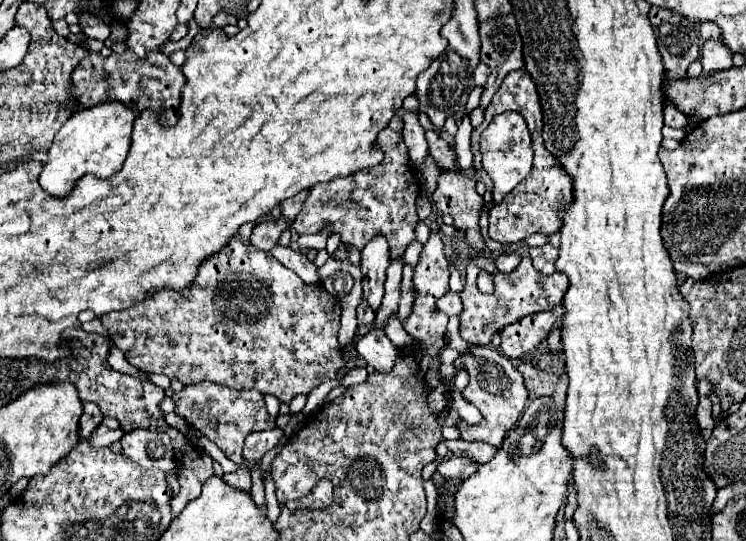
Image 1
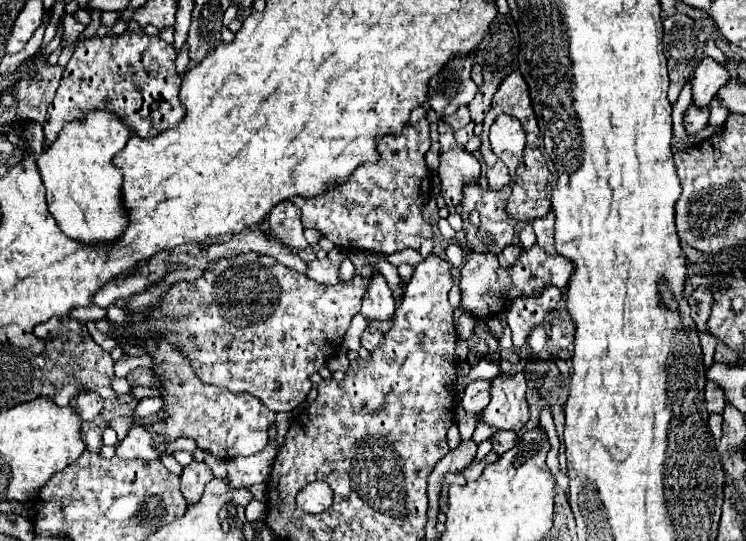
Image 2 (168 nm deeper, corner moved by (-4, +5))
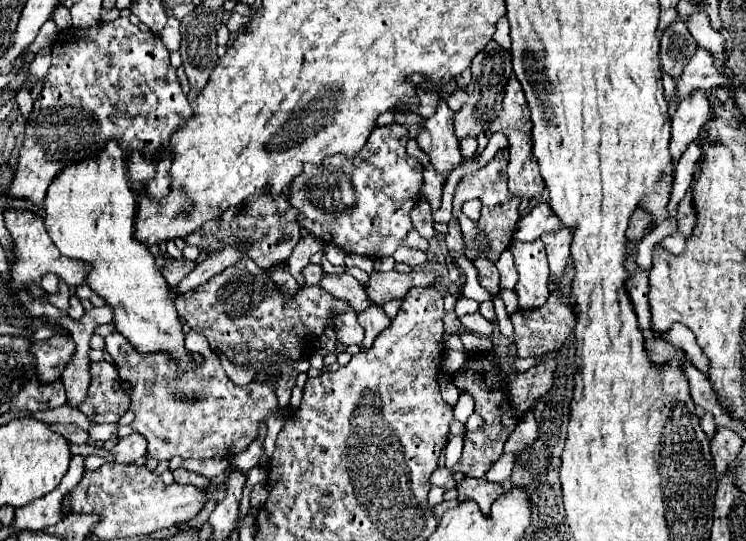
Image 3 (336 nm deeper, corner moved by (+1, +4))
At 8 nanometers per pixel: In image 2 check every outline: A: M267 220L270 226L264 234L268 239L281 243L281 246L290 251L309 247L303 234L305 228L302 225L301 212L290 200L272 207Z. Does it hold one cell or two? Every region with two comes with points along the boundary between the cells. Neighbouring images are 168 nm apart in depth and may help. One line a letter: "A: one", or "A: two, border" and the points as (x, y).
A: one

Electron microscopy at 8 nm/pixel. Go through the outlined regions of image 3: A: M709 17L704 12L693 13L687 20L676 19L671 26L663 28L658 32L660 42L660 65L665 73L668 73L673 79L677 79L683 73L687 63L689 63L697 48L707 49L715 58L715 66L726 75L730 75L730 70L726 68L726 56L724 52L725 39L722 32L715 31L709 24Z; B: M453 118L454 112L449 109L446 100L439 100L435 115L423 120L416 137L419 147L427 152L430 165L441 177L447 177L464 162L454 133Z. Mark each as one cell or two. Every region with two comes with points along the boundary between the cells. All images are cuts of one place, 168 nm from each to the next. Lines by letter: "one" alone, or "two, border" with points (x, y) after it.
A: two, border (686, 20), (686, 27), (698, 47)
B: one

